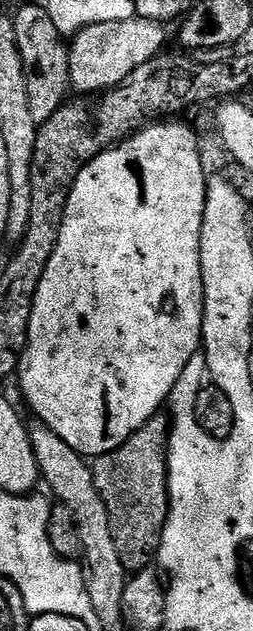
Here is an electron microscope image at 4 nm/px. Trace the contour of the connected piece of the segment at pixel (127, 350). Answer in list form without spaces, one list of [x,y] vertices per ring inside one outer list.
[[[168,119],[163,123],[145,124],[144,128],[137,129],[131,137],[126,137],[119,145],[114,145],[111,149],[106,149],[103,153],[99,153],[89,165],[82,167],[78,179],[70,191],[70,199],[66,203],[66,215],[62,223],[62,231],[58,235],[58,243],[54,247],[54,255],[50,255],[50,263],[46,263],[46,275],[42,275],[42,283],[38,283],[38,291],[34,295],[34,307],[32,308],[30,327],[28,328],[28,346],[20,354],[20,367],[18,370],[20,389],[24,392],[25,403],[40,416],[37,417],[39,424],[45,425],[50,431],[54,431],[54,435],[58,435],[58,439],[66,439],[66,443],[70,443],[70,447],[74,447],[74,451],[78,451],[81,457],[85,459],[95,459],[106,455],[110,451],[114,451],[118,447],[122,447],[122,443],[126,443],[126,439],[130,439],[130,435],[134,435],[134,431],[138,431],[151,417],[157,416],[169,404],[168,396],[171,394],[171,389],[178,382],[179,376],[185,370],[190,357],[202,349],[204,284],[202,283],[202,263],[200,262],[200,236],[202,235],[202,219],[206,211],[208,177],[206,176],[206,172],[204,173],[204,161],[200,158],[200,141],[196,138],[195,131],[188,125],[179,125],[176,121],[179,120]]]

